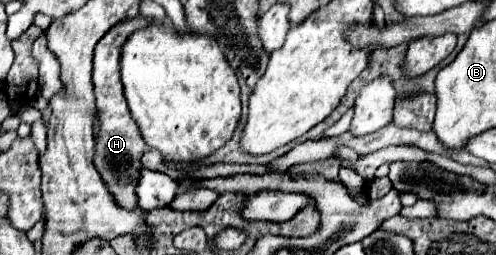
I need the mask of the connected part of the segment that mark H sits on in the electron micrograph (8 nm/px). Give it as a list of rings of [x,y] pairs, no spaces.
[[[133,18],[125,20],[117,26],[113,26],[95,46],[93,56],[93,86],[95,86],[95,98],[97,98],[97,112],[99,112],[99,132],[95,132],[95,156],[93,164],[97,172],[101,174],[101,180],[107,184],[107,190],[111,196],[115,196],[117,204],[121,208],[137,208],[137,196],[135,196],[135,184],[141,174],[141,156],[147,150],[147,144],[141,138],[141,132],[135,124],[135,120],[129,114],[127,100],[123,96],[123,84],[119,78],[119,52],[125,40],[131,32],[137,28],[143,28],[143,24],[149,24],[149,18]]]

